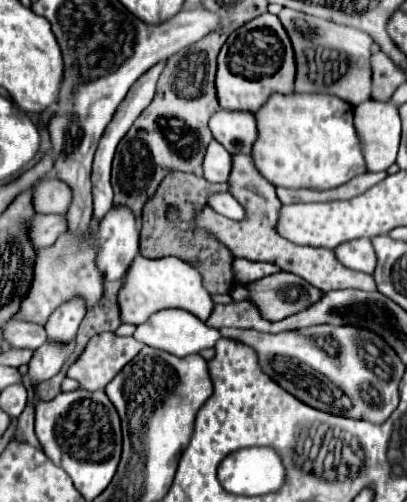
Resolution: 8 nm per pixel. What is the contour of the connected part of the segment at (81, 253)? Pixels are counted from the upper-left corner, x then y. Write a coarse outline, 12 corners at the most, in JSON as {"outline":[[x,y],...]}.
{"outline":[[98,221],[38,249],[18,317],[46,325],[74,297],[98,305]]}

